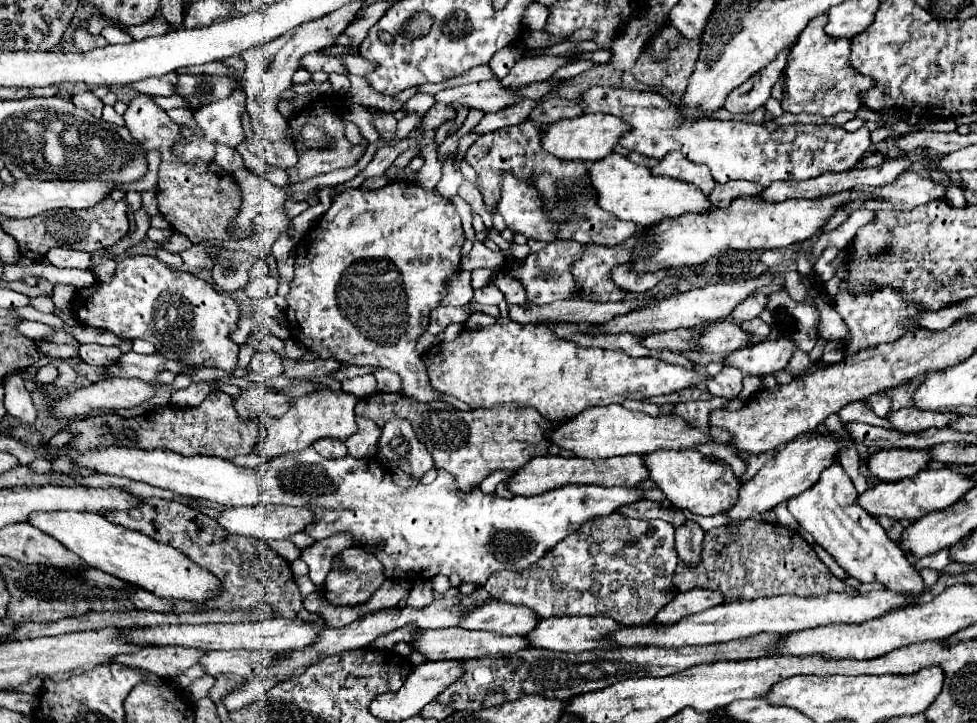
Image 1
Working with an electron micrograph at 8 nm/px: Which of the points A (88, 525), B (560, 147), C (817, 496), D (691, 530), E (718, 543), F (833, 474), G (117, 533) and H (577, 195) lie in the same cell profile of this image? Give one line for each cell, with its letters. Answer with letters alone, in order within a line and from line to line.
A G
B
C F
D
E
H

